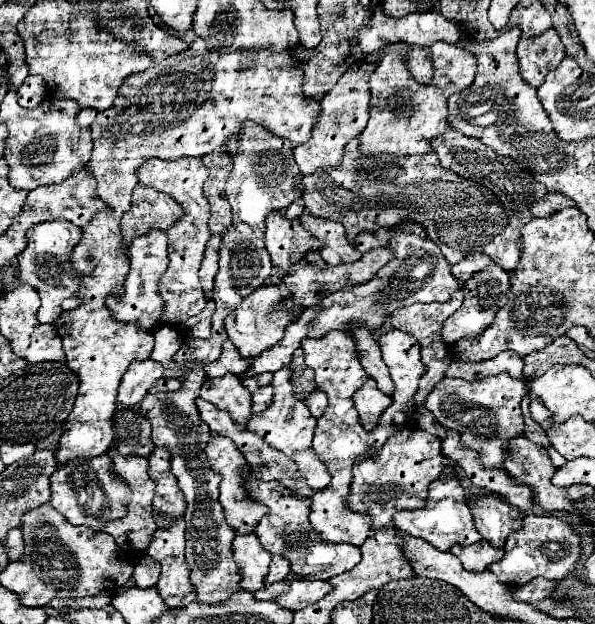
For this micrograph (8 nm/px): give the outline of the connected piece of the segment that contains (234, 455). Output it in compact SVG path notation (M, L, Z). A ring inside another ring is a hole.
M212 435L210 443L206 445L206 455L208 455L212 469L222 475L220 503L224 507L228 525L238 533L252 533L256 529L256 525L260 523L260 519L268 513L268 507L260 505L258 501L252 501L252 497L248 497L248 485L244 485L244 473L250 473L248 463L244 461L244 457L236 449L236 445L228 437L220 437L220 435Z

